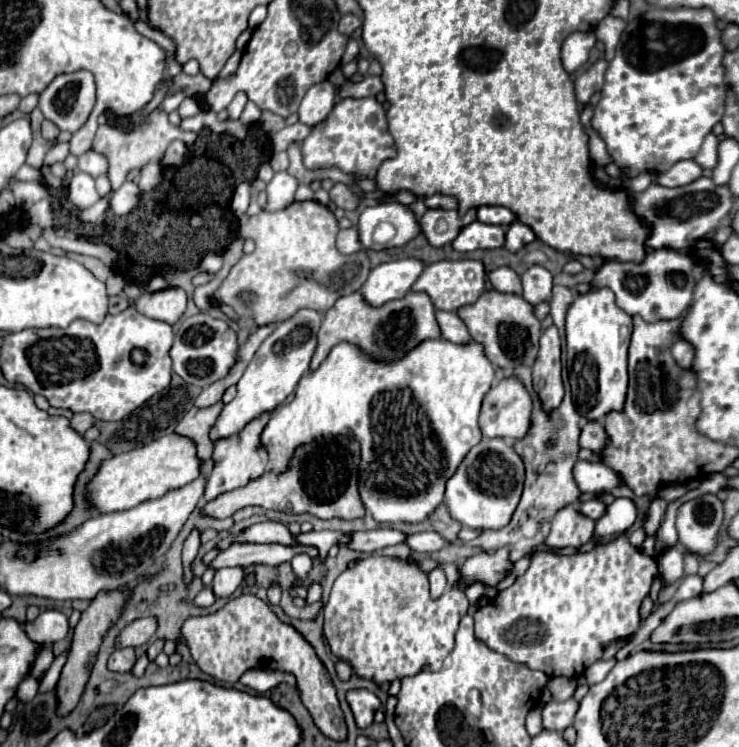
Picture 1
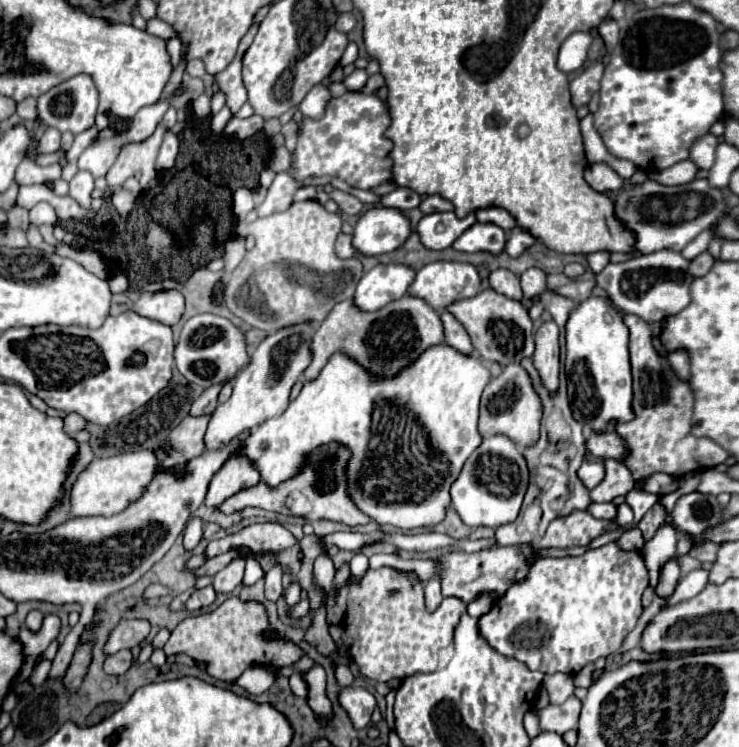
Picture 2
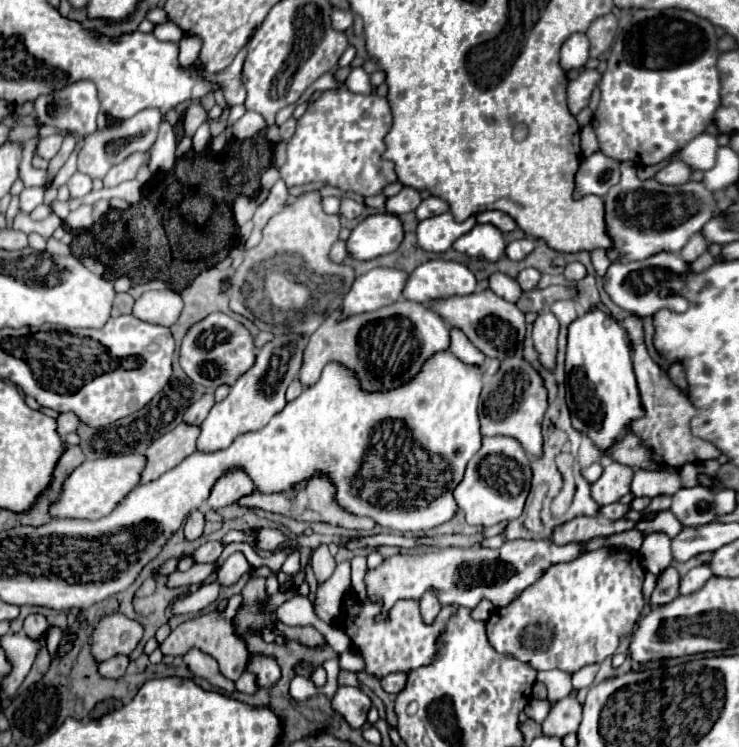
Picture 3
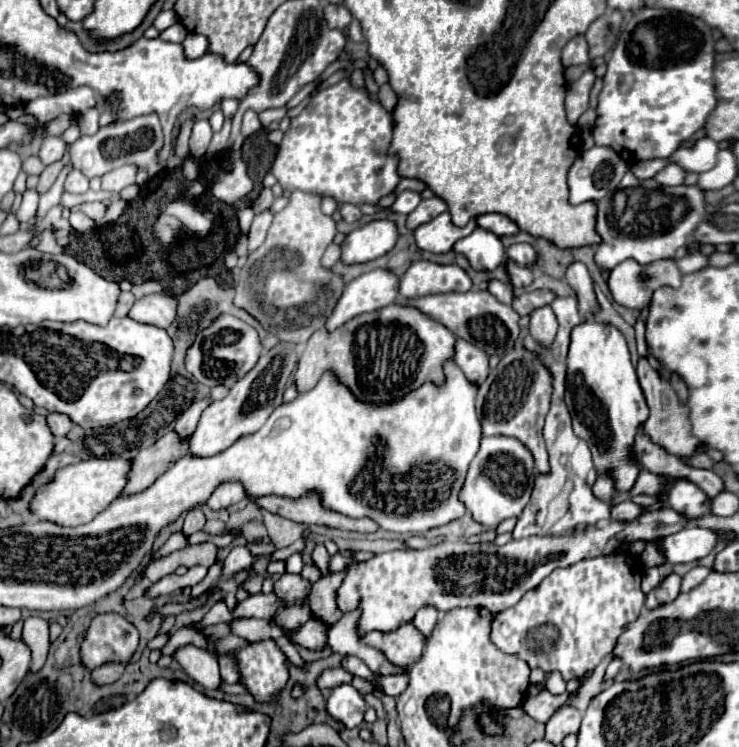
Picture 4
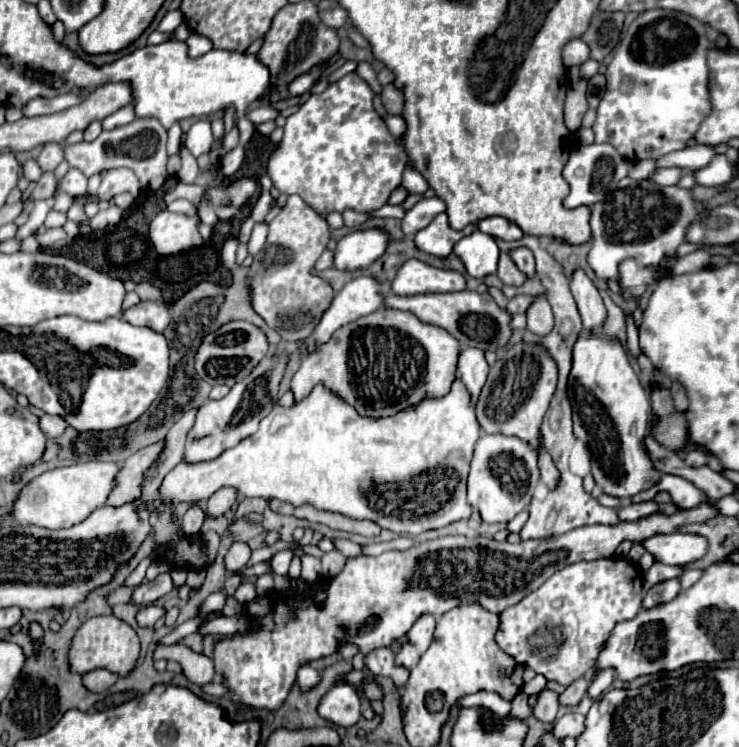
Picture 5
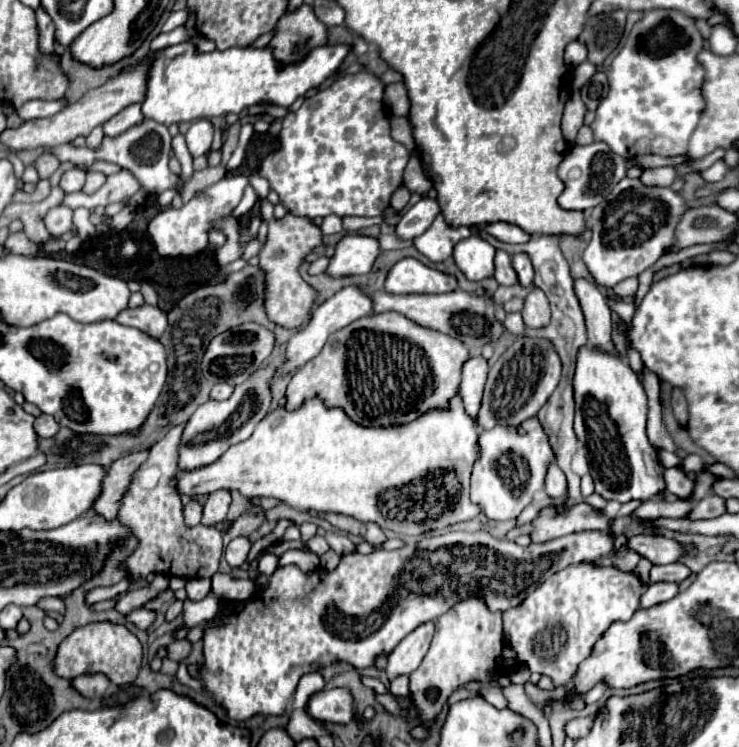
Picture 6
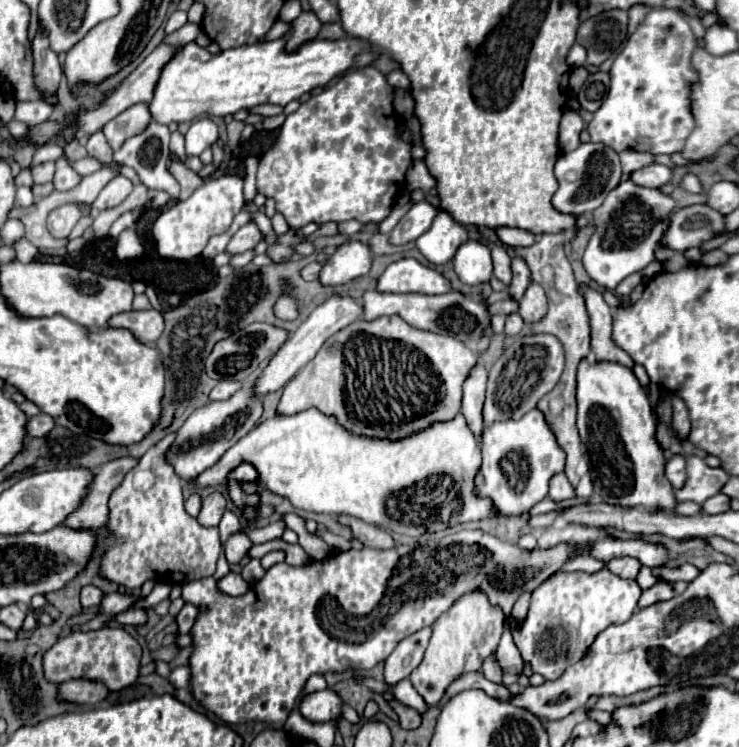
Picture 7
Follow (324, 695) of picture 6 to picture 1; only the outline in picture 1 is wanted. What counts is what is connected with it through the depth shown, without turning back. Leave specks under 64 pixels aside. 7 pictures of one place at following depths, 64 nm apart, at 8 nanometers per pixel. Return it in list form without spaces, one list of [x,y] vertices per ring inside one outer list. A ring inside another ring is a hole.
[[[350,690],[346,694],[346,700],[354,712],[358,728],[368,728],[374,722],[376,710],[382,706],[380,698],[370,690]]]

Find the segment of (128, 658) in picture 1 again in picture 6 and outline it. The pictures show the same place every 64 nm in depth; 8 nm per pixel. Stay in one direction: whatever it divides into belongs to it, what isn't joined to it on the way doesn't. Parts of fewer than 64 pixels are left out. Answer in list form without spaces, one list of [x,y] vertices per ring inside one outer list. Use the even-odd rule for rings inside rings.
[[[84,674],[84,676],[74,678],[72,684],[86,698],[98,698],[98,696],[102,696],[108,690],[110,680],[104,674]]]

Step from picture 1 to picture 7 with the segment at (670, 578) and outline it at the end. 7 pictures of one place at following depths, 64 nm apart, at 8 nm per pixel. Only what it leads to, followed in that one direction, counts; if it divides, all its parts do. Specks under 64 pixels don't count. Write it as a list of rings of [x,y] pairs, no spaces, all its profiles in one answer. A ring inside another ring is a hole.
[[[658,580],[658,584],[654,584],[652,588],[648,588],[648,590],[642,592],[640,602],[638,602],[638,608],[646,608],[646,606],[652,606],[652,604],[656,604],[656,602],[670,600],[672,596],[674,596],[672,584],[664,582],[664,580]]]

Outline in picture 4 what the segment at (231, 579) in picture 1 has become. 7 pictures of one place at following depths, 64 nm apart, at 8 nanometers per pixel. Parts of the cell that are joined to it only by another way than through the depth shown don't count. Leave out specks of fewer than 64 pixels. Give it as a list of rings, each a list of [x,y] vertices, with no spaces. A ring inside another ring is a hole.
[[[234,546],[230,550],[230,554],[226,556],[226,560],[224,560],[222,576],[230,578],[230,576],[234,576],[238,572],[244,572],[244,570],[248,570],[252,566],[252,562],[254,562],[254,558],[252,558],[252,554],[250,554],[250,550],[246,546]]]

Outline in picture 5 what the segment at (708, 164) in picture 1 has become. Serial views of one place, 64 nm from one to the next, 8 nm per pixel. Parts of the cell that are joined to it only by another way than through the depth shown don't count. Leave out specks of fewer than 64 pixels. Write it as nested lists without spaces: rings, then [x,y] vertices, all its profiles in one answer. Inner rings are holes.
[[[696,144],[692,148],[684,148],[684,150],[676,150],[676,152],[670,152],[668,156],[662,156],[658,158],[658,166],[664,168],[664,166],[678,166],[682,170],[702,170],[706,168],[712,158],[714,158],[714,146],[708,146],[708,144]]]

